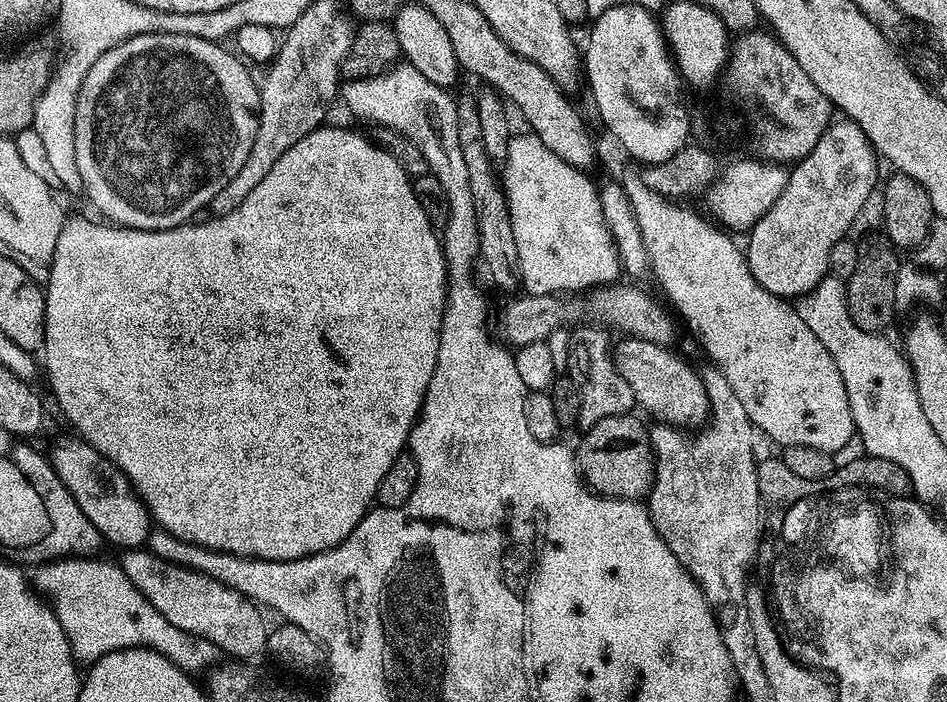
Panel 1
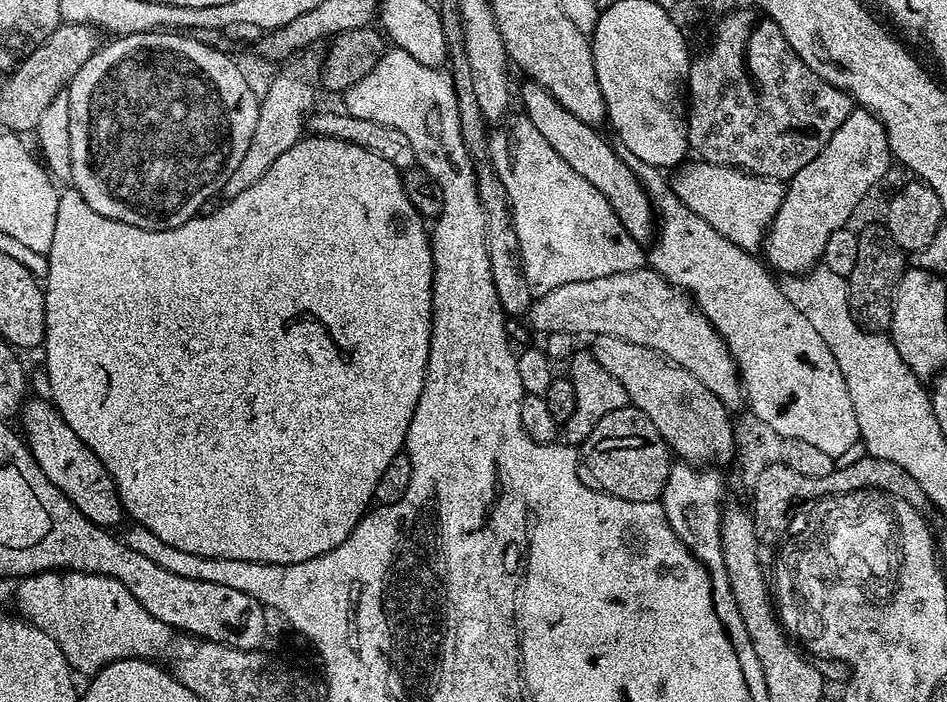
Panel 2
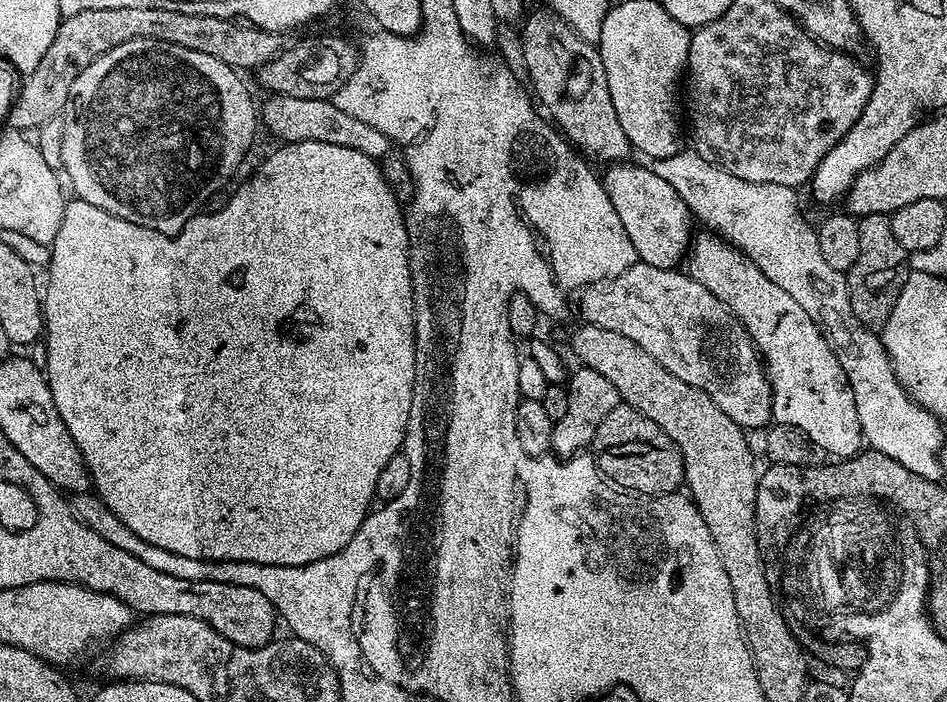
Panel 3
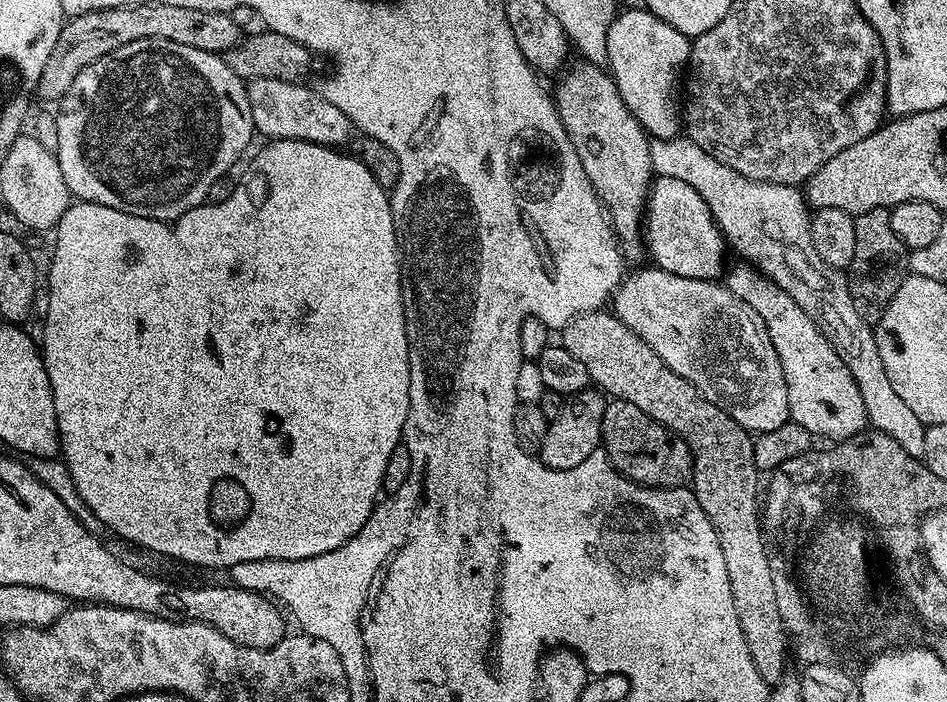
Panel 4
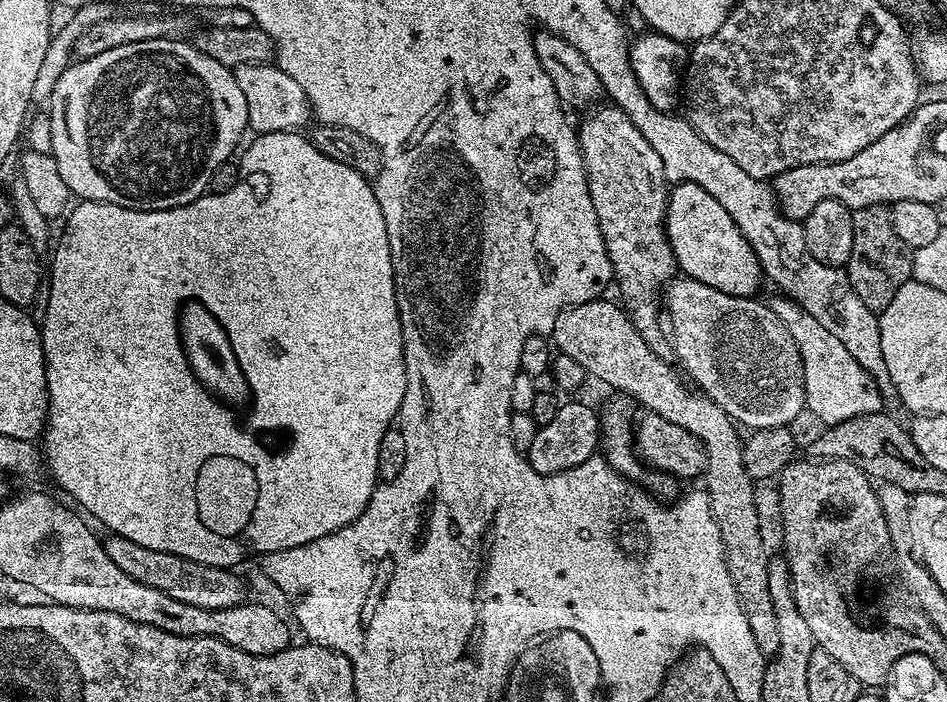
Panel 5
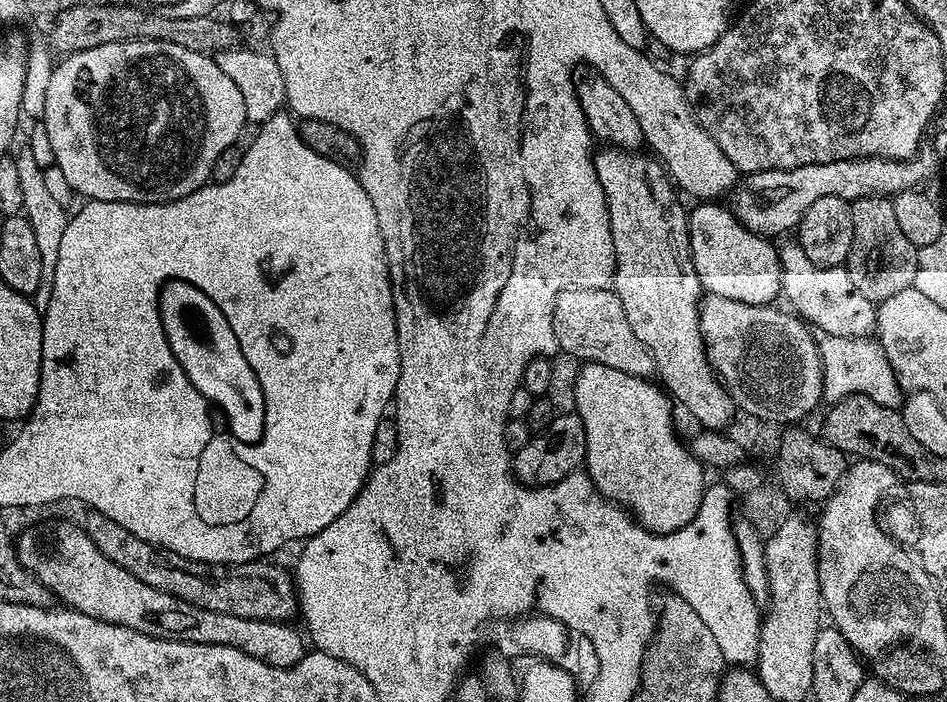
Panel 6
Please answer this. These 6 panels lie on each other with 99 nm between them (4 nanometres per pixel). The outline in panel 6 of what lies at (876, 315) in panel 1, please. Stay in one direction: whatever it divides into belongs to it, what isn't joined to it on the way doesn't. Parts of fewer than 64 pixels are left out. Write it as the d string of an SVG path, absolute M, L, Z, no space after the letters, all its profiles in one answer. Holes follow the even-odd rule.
M863 196L860 200L851 201L852 221L854 222L854 238L850 242L850 254L846 261L846 267L850 274L850 282L854 287L870 301L879 306L886 298L898 294L901 290L912 287L914 278L918 274L918 254L915 246L902 234L898 226L898 217L894 215L894 206L887 196Z

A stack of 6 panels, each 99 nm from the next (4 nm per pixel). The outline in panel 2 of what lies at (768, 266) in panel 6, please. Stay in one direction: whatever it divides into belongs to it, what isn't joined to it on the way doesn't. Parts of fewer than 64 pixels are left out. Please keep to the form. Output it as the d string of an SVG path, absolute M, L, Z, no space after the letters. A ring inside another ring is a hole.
M524 82L521 88L518 88L518 100L524 103L522 108L523 115L527 116L530 122L534 122L534 127L546 142L598 194L607 204L607 207L620 220L620 227L626 230L626 234L633 242L648 242L654 236L654 209L652 201L648 199L648 193L644 191L636 175L626 166L626 162L620 160L620 152L612 149L602 137L599 136L597 129L591 124L582 122L570 114L559 102L554 99L541 84Z

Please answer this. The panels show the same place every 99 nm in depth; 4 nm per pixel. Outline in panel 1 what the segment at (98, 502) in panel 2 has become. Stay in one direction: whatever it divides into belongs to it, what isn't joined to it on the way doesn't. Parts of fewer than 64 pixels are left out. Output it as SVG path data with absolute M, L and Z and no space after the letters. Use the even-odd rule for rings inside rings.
M75 439L62 441L57 446L56 453L51 453L50 459L62 486L66 486L74 502L78 502L78 510L82 510L82 514L94 522L101 541L108 543L109 540L119 550L147 545L150 540L148 531L154 528L154 521L124 471L117 464L111 464L87 440Z

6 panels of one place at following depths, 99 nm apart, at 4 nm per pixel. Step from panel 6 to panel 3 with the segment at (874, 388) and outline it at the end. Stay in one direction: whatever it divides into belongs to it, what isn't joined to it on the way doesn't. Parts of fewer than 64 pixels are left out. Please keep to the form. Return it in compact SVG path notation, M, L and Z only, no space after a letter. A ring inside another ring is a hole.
M707 230L701 233L690 245L686 256L686 271L698 282L702 282L702 286L706 286L706 290L710 290L710 294L714 294L718 302L732 311L756 343L756 351L762 357L772 387L772 420L802 430L802 434L818 442L818 446L822 446L829 457L855 456L865 447L865 442L862 426L858 422L858 406L854 406L854 390L846 378L846 370L842 370L842 362L838 362L834 350L820 333L814 318L810 318L810 314L806 314L806 310L802 310L802 306L798 306L798 302L794 302L794 298L790 298L790 294L782 290L782 286L770 282L770 278L766 278L766 274L762 274L762 270L758 270L758 266L754 266L754 262L750 262L750 258L740 249Z

